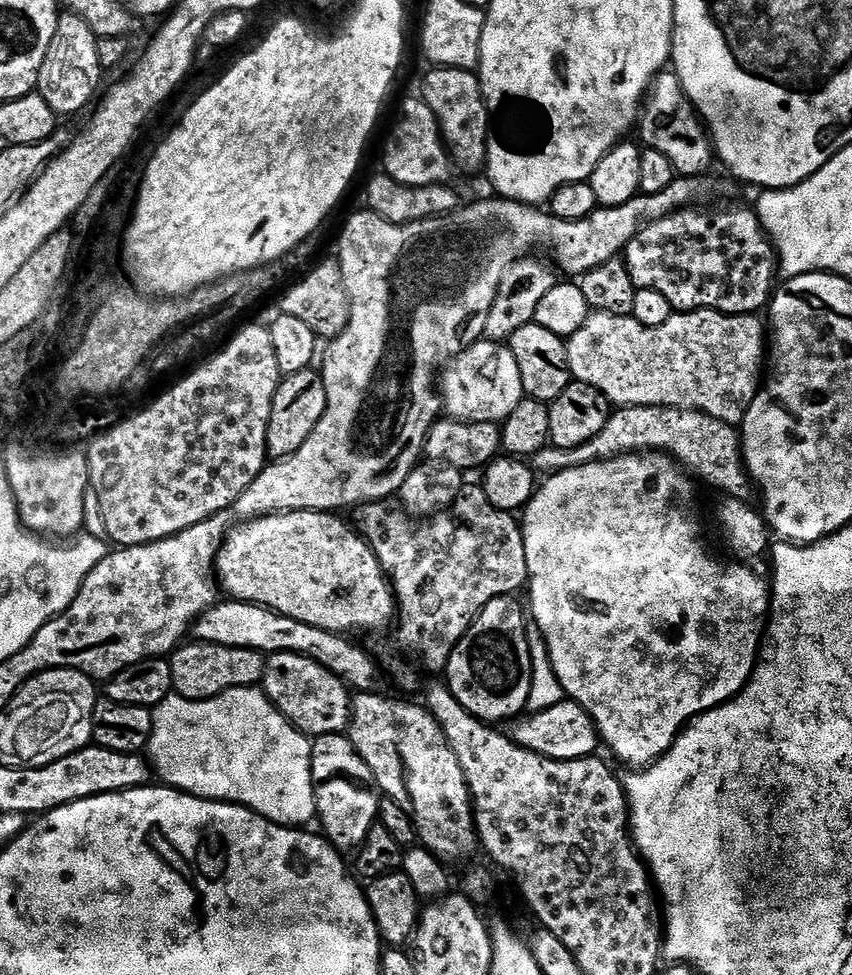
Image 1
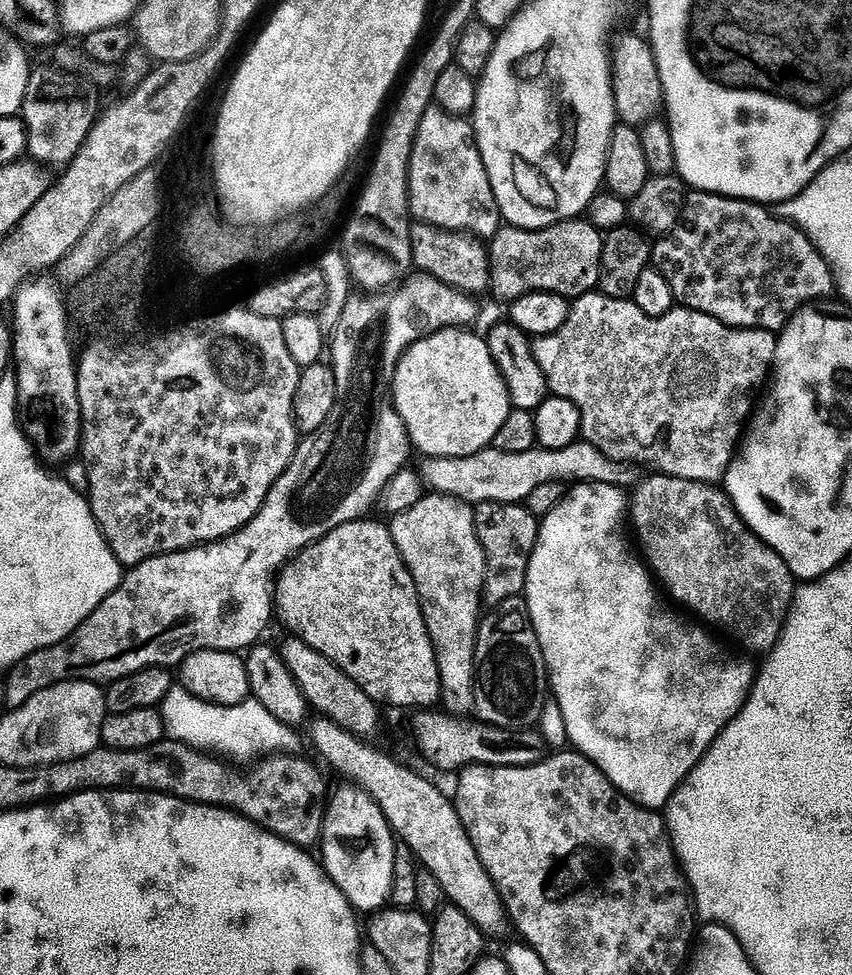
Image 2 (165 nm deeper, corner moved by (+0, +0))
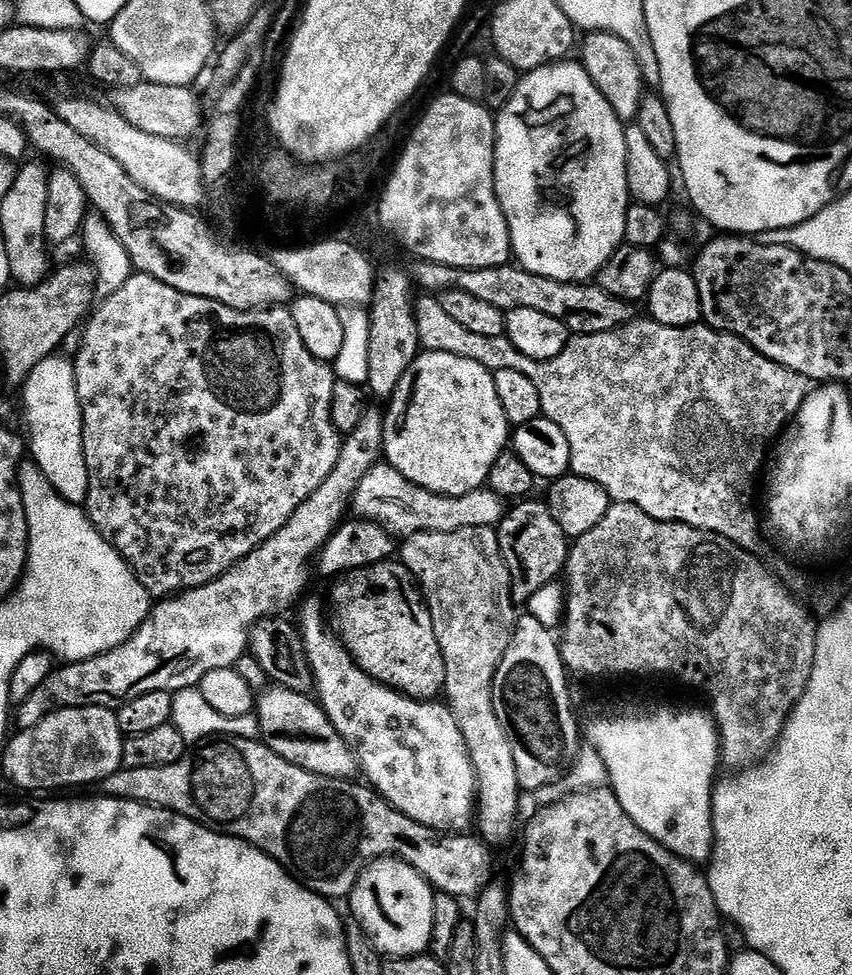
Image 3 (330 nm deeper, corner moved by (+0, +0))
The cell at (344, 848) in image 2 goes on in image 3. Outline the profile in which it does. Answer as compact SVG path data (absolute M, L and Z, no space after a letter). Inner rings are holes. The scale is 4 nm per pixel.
M370 862L365 863L359 869L358 875L351 885L352 908L350 908L350 912L360 923L365 937L369 941L378 940L378 942L370 942L371 947L377 953L388 950L388 958L421 955L422 946L430 946L432 943L433 889L410 865L404 863L402 866L388 866L388 870L386 870L388 876L384 876L384 894L382 894L382 908L380 908L374 894L366 898L360 892L361 876L366 876L366 870L370 870ZM412 948L414 948L413 952Z

